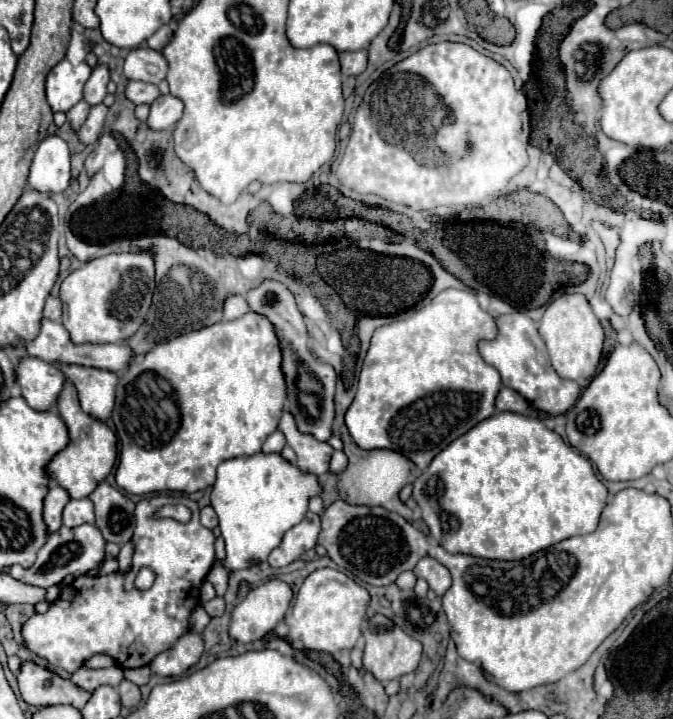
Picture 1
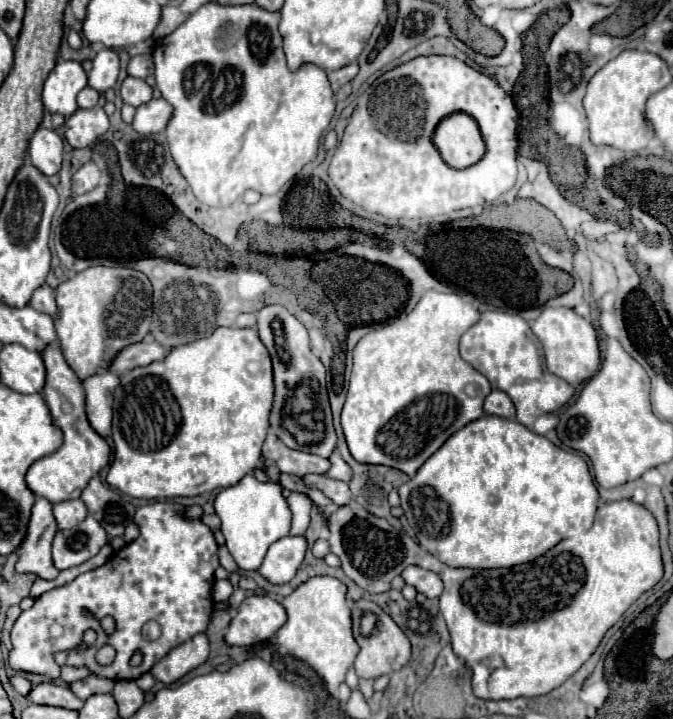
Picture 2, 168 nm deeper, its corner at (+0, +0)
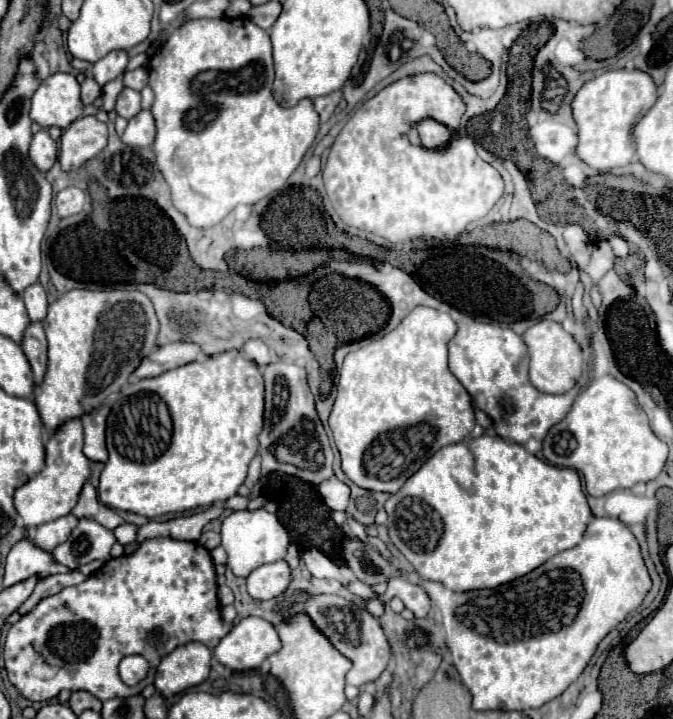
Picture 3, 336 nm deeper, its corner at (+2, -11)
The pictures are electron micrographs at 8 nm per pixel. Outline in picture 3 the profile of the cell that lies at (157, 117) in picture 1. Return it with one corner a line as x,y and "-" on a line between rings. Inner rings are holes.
141,111
133,119
129,119
129,125
121,139
131,147
151,147
155,131
157,129
153,127
151,111

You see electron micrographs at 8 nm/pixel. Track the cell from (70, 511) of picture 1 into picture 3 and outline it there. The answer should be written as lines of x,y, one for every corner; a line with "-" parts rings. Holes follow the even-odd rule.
65,515
65,517
59,517
59,519
51,521
51,523
45,523
45,525
37,527
35,533
31,533
31,541
39,549
51,553
59,543
63,543
71,535
73,527
77,527
77,517

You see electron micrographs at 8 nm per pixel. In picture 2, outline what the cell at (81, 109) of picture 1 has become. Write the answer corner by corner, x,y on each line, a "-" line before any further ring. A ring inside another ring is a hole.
89,86
83,88
79,92
79,96
77,96
79,108
93,108
93,106
97,106
97,100
99,100
99,94
93,88
89,88

